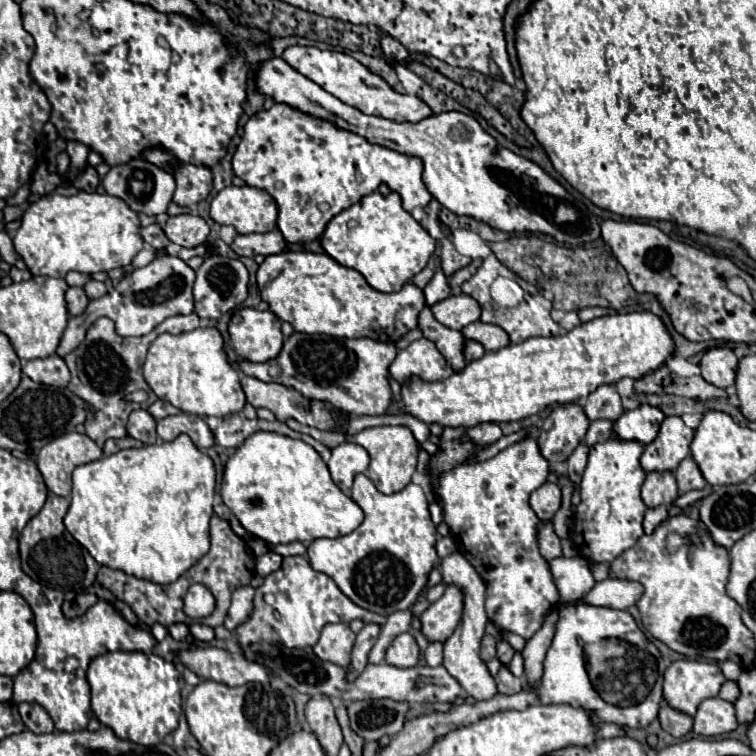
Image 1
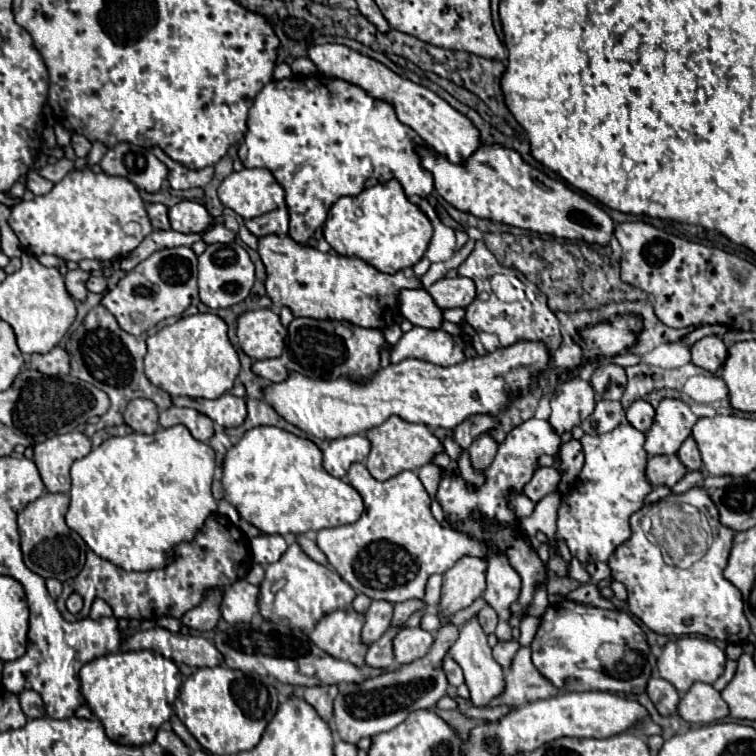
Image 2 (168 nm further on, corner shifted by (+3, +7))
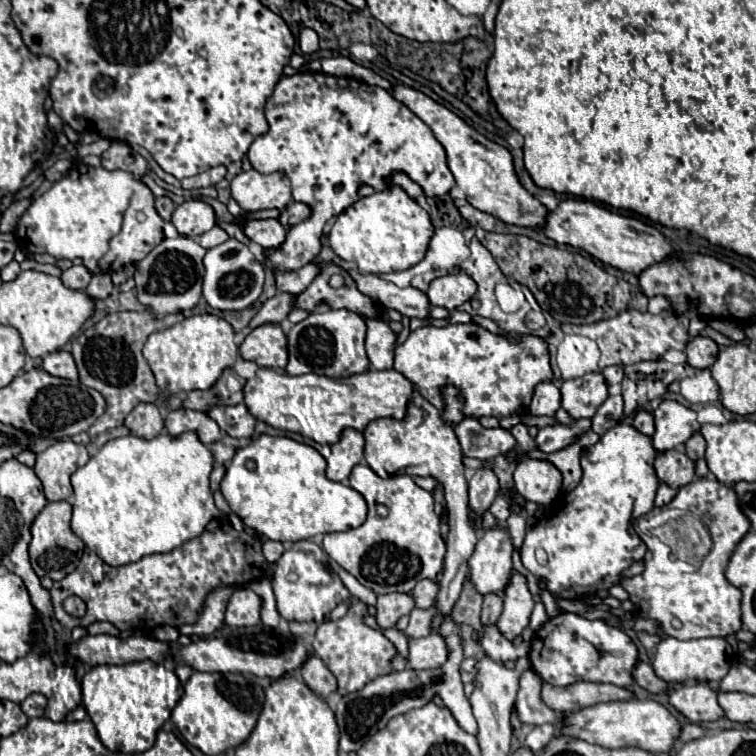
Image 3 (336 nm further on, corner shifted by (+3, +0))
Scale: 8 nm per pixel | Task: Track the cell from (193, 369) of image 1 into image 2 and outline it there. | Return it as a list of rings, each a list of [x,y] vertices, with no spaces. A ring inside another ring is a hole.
[[[195,314],[179,318],[175,324],[163,326],[147,338],[145,374],[157,388],[171,396],[209,398],[227,394],[239,374],[239,358],[227,338],[227,324],[217,314]]]

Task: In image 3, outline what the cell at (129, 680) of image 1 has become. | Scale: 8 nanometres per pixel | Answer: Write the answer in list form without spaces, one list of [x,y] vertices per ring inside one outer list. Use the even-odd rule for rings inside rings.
[[[139,661],[125,665],[95,665],[81,681],[83,707],[95,723],[101,743],[115,753],[143,753],[153,747],[157,731],[179,701],[181,681],[164,662]]]

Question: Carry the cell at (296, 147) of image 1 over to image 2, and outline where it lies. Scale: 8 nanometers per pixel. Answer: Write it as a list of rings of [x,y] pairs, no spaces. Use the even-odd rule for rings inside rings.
[[[313,74],[295,76],[281,82],[273,80],[257,94],[249,110],[247,134],[239,146],[239,160],[245,168],[269,170],[283,186],[289,207],[289,236],[295,242],[305,244],[313,236],[313,232],[325,222],[329,208],[341,196],[357,196],[363,190],[365,180],[369,180],[371,176],[379,182],[397,178],[407,198],[429,196],[433,192],[433,178],[431,174],[425,174],[425,170],[421,170],[421,162],[413,152],[413,142],[421,142],[419,136],[409,130],[409,126],[397,120],[391,106],[369,98],[361,88],[353,84]]]

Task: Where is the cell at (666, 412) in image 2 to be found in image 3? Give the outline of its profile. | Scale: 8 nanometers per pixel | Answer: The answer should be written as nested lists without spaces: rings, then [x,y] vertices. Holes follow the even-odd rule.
[[[671,399],[661,401],[653,417],[655,417],[653,445],[659,453],[667,449],[683,447],[683,443],[701,427],[697,423],[697,413],[693,409]]]

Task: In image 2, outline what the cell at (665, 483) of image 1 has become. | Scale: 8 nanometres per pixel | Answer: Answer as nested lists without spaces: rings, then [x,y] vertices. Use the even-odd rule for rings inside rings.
[[[675,454],[671,456],[653,456],[647,462],[647,480],[651,486],[673,486],[685,476],[685,466],[681,466]]]

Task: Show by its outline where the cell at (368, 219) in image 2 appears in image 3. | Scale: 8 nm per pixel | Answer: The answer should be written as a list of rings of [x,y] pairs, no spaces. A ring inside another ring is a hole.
[[[389,187],[389,191],[377,191],[345,209],[329,233],[329,243],[341,259],[353,261],[359,271],[383,275],[417,265],[425,257],[431,235],[429,213],[401,187]]]

